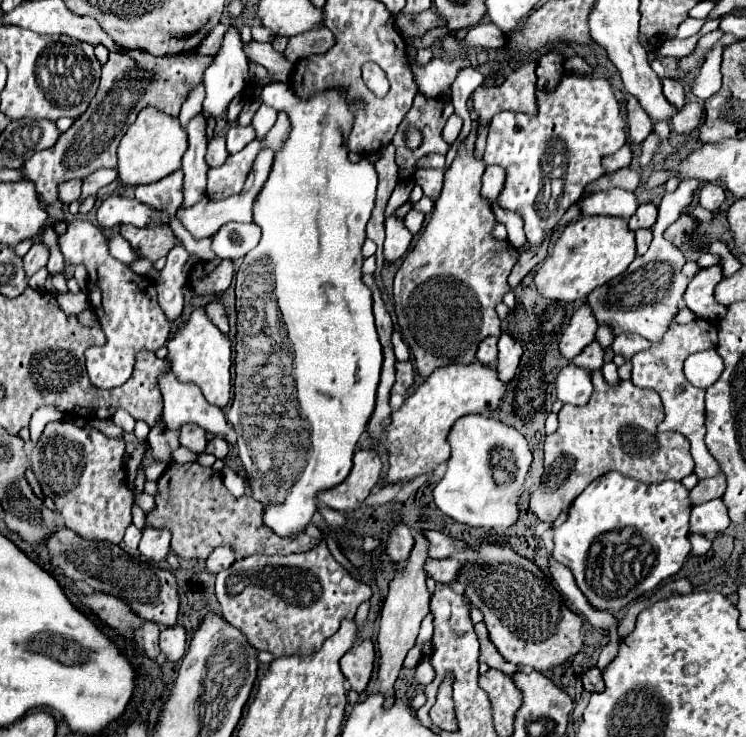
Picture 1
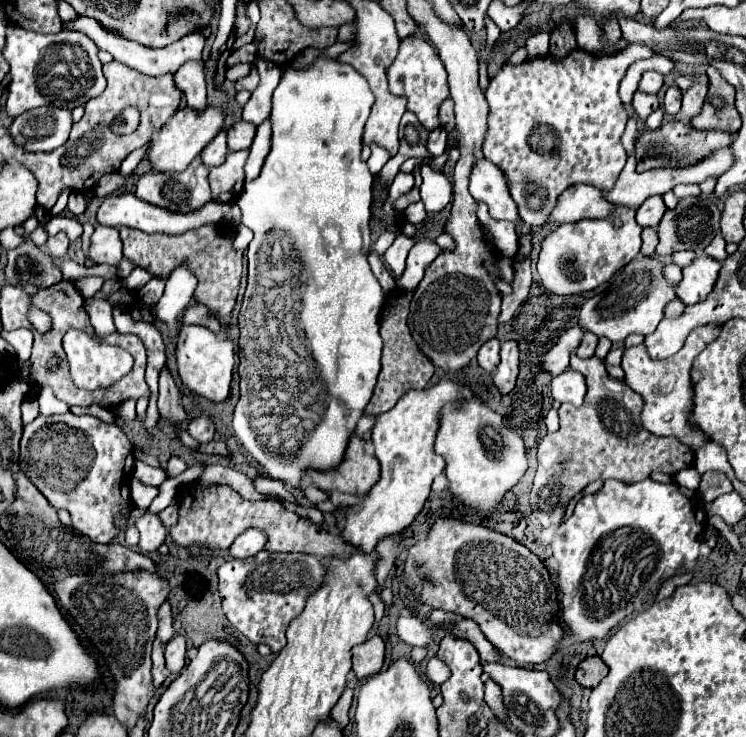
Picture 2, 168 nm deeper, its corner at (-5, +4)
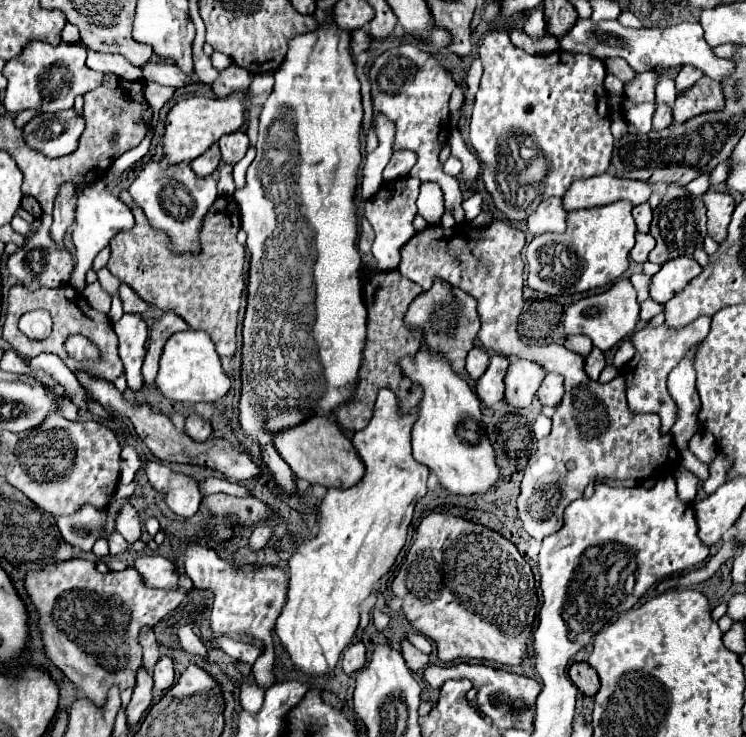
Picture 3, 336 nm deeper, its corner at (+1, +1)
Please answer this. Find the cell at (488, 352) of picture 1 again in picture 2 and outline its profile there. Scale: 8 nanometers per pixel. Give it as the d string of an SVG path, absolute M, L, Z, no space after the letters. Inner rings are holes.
M489 339L477 353L477 361L487 373L493 373L499 363L499 347L501 347L499 339Z

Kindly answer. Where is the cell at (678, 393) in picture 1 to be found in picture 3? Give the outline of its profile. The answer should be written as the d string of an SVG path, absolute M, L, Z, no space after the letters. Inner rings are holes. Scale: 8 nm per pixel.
M699 316L697 320L693 320L691 324L687 324L685 328L669 328L667 324L661 326L645 326L641 330L637 330L631 340L637 348L637 354L633 356L631 362L627 362L623 366L623 374L627 378L627 400L629 400L629 408L635 414L641 412L653 412L661 418L661 432L665 434L667 430L671 430L673 420L677 420L677 404L675 400L669 396L667 390L667 376L669 372L677 366L677 362L687 354L687 350L705 340L705 336L709 334L711 328L711 318L709 316Z

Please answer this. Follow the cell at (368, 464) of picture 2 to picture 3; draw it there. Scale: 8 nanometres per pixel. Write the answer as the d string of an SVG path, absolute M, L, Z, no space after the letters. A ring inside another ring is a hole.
M311 416L293 428L283 428L281 432L271 434L271 440L279 456L291 466L293 474L309 484L321 484L325 488L351 488L365 474L363 462L353 450L351 440L345 438L339 424L327 416Z

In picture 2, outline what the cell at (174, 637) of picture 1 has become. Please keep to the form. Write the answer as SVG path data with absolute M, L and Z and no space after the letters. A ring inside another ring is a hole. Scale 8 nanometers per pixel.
M175 635L165 645L165 661L171 673L179 673L183 669L185 665L185 637L183 635Z

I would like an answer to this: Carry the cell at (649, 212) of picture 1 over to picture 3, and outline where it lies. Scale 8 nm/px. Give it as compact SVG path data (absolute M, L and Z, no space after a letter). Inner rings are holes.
M645 202L645 204L639 204L633 208L633 218L635 218L635 226L637 226L637 232L649 232L649 224L651 224L651 206Z

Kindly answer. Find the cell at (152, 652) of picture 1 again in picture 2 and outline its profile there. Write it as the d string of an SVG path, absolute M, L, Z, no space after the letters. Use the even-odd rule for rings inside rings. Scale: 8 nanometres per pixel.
M155 639L153 643L153 685L159 687L165 681L165 657L163 657L163 643Z

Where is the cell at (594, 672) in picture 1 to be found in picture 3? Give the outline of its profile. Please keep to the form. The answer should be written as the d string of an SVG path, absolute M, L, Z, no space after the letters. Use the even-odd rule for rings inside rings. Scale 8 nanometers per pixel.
M577 662L569 670L573 684L585 694L585 696L595 696L599 690L599 676L597 672L587 664L587 662Z

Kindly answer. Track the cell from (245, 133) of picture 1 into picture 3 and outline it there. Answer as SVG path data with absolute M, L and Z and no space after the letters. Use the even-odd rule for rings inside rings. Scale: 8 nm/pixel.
M233 132L229 136L223 136L219 140L219 146L221 146L223 162L237 164L245 156L245 152L249 148L249 138L247 138L245 132Z

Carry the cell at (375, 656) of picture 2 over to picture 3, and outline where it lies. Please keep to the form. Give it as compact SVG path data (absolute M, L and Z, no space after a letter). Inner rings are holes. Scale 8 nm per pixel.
M363 642L351 644L351 646L343 652L343 660L341 660L345 674L353 674L353 672L361 670L361 668L365 666L365 662L367 662L365 654L367 654L367 650L365 650Z

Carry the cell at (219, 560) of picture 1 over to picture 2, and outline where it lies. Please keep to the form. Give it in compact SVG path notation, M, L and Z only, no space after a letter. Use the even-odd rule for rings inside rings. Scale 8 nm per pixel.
M247 529L243 531L235 541L233 545L229 547L229 555L233 559L247 559L247 557L253 557L255 553L259 553L265 545L267 537L263 531L259 529Z

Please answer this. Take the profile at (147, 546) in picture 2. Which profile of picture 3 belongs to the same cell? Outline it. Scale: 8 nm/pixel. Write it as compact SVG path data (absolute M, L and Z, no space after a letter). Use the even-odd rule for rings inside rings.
M125 502L115 518L115 530L129 542L133 544L135 540L139 540L141 536L141 518L137 514L137 510L133 508L133 504Z

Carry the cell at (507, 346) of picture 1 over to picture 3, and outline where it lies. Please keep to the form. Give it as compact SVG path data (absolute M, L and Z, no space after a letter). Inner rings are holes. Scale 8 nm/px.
M493 354L487 372L477 380L475 392L477 392L479 400L481 400L487 408L491 408L493 404L497 404L497 402L503 398L503 390L505 390L503 378L505 378L507 366L509 366L509 360L505 360L505 356Z

